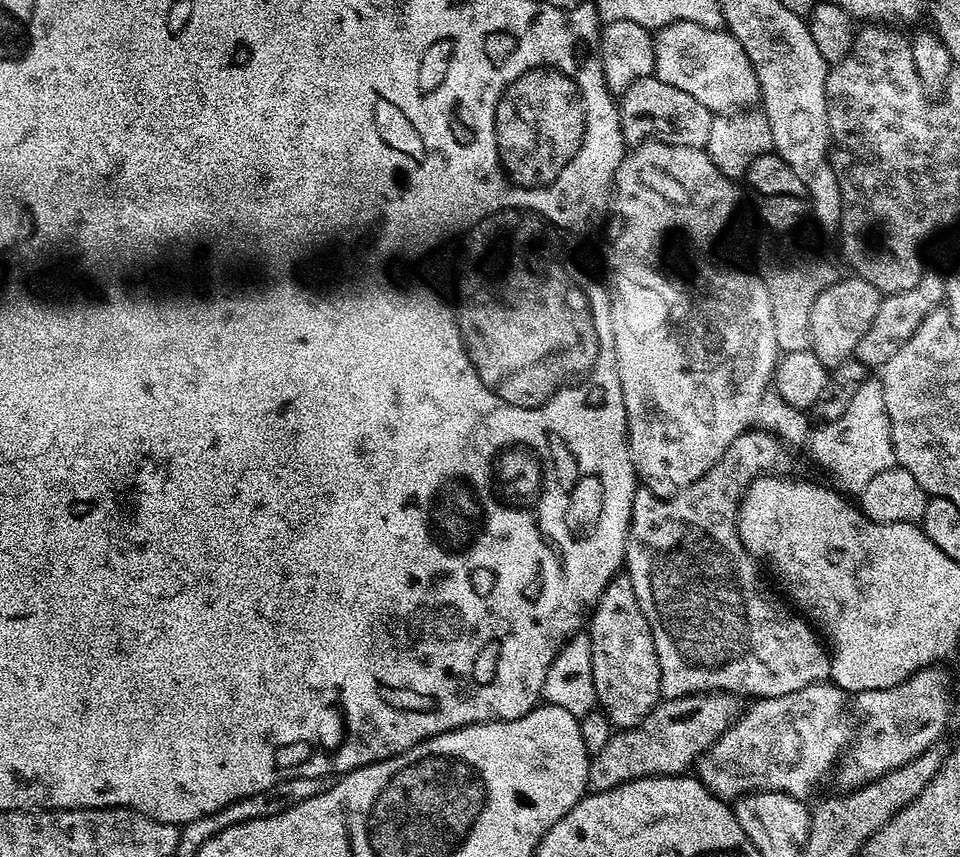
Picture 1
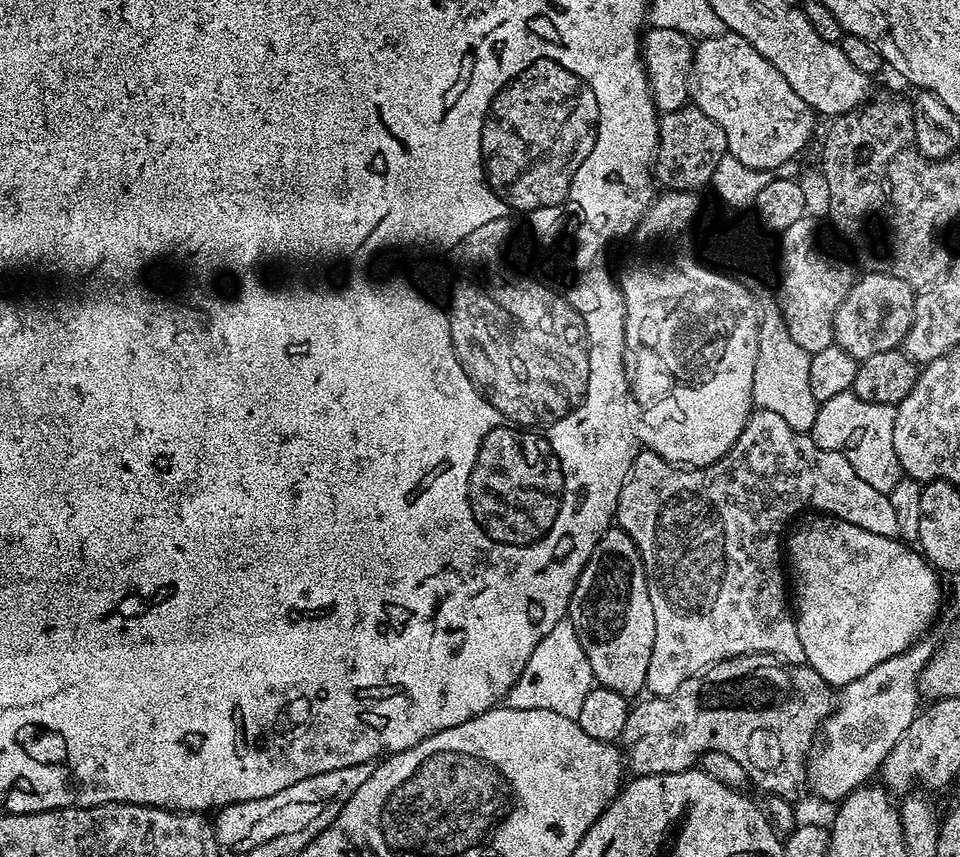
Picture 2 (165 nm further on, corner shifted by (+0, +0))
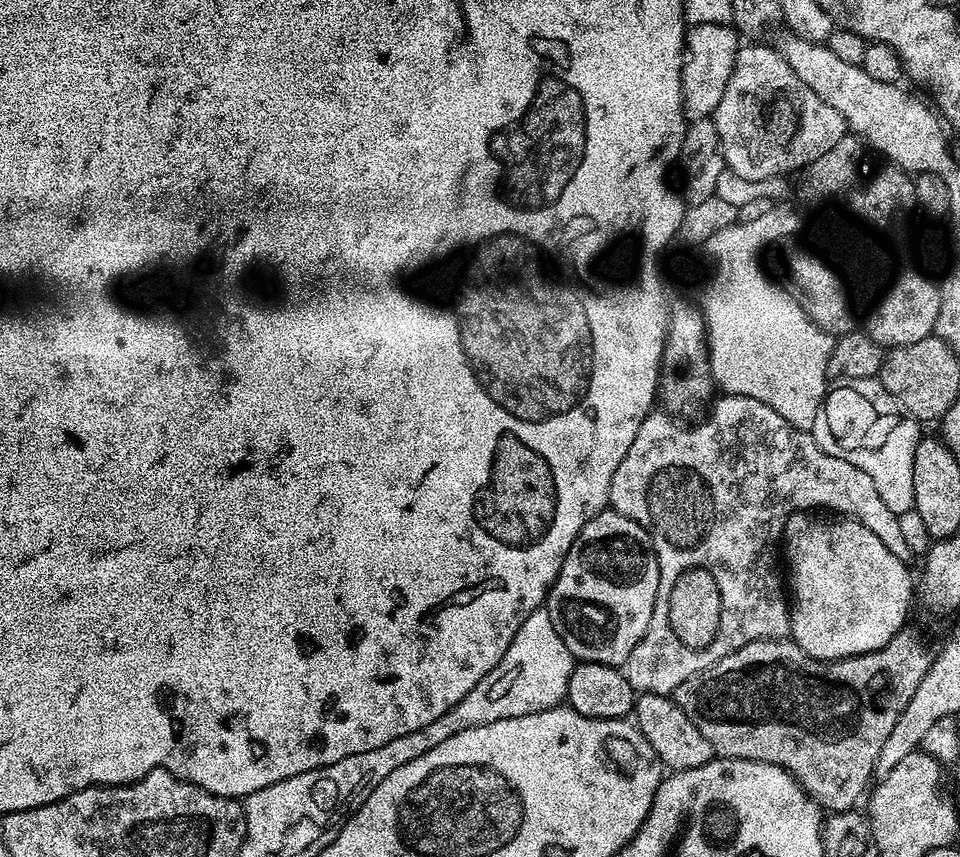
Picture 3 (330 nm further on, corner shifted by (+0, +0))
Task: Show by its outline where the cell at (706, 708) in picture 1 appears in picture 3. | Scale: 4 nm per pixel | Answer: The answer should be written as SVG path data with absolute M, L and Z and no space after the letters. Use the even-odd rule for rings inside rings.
M911 626L900 629L894 638L886 646L882 646L877 652L867 652L861 656L847 656L844 660L816 660L812 656L807 656L804 651L791 639L781 638L778 640L755 640L714 662L706 671L699 672L694 678L682 682L678 690L674 693L676 704L702 730L702 734L712 744L713 753L724 758L733 760L753 760L754 762L766 762L779 768L784 768L798 781L805 792L820 805L821 809L829 813L850 812L857 807L856 804L865 799L870 785L874 780L878 754L882 754L882 745L886 743L886 738L890 738L890 730L894 730L894 722L898 722L900 715L904 713L904 707L914 698L914 690L918 690L918 682L926 678L926 670L932 664L933 653L928 652L926 645L920 641L920 636Z

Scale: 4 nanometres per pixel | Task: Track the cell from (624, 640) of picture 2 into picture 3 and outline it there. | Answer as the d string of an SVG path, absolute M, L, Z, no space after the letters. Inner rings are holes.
M599 512L594 518L590 518L590 522L586 522L586 526L582 526L578 538L574 538L562 562L558 578L548 592L546 607L550 622L554 622L554 630L558 630L562 642L566 642L577 661L589 660L623 666L626 658L630 658L630 650L638 646L650 626L659 581L658 558L654 554L648 530L620 512Z

